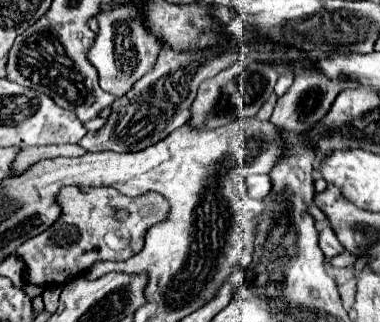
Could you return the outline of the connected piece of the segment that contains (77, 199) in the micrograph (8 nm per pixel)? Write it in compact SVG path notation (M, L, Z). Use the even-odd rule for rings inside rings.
M66 187L58 201L62 205L60 219L16 251L24 263L24 281L30 285L66 285L96 261L130 259L144 247L148 229L166 221L170 211L168 199L160 193L150 191L142 197L126 197L112 187ZM116 209L128 211L128 219L114 219Z

